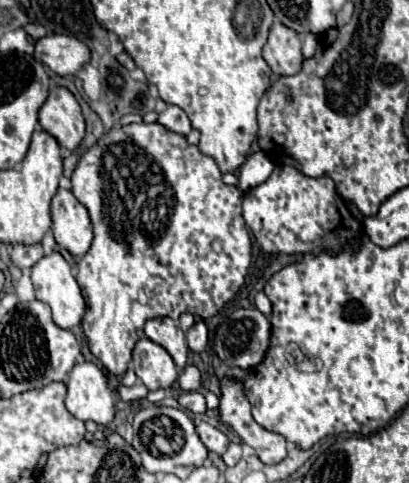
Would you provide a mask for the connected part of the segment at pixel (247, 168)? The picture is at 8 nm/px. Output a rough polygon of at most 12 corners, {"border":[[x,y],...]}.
{"border":[[264,151],[252,153],[238,173],[248,191],[268,179],[274,163]]}

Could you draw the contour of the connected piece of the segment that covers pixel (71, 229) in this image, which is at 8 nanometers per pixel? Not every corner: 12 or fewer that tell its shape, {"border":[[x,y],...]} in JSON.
{"border":[[68,189],[52,199],[60,247],[82,257],[92,243],[86,207]]}

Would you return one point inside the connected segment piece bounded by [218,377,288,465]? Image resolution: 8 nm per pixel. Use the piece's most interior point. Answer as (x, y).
(234, 408)

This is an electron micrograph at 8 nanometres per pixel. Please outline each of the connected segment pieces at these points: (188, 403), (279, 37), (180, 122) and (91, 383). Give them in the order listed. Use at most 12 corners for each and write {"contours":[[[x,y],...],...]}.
{"contours":[[[198,391],[178,395],[180,407],[192,413],[206,413],[204,395]],[[274,21],[262,47],[274,75],[296,75],[304,61],[302,41]],[[176,105],[158,115],[158,123],[170,131],[188,135],[188,115]],[[76,363],[66,409],[80,421],[114,419],[114,391],[96,363]]]}

